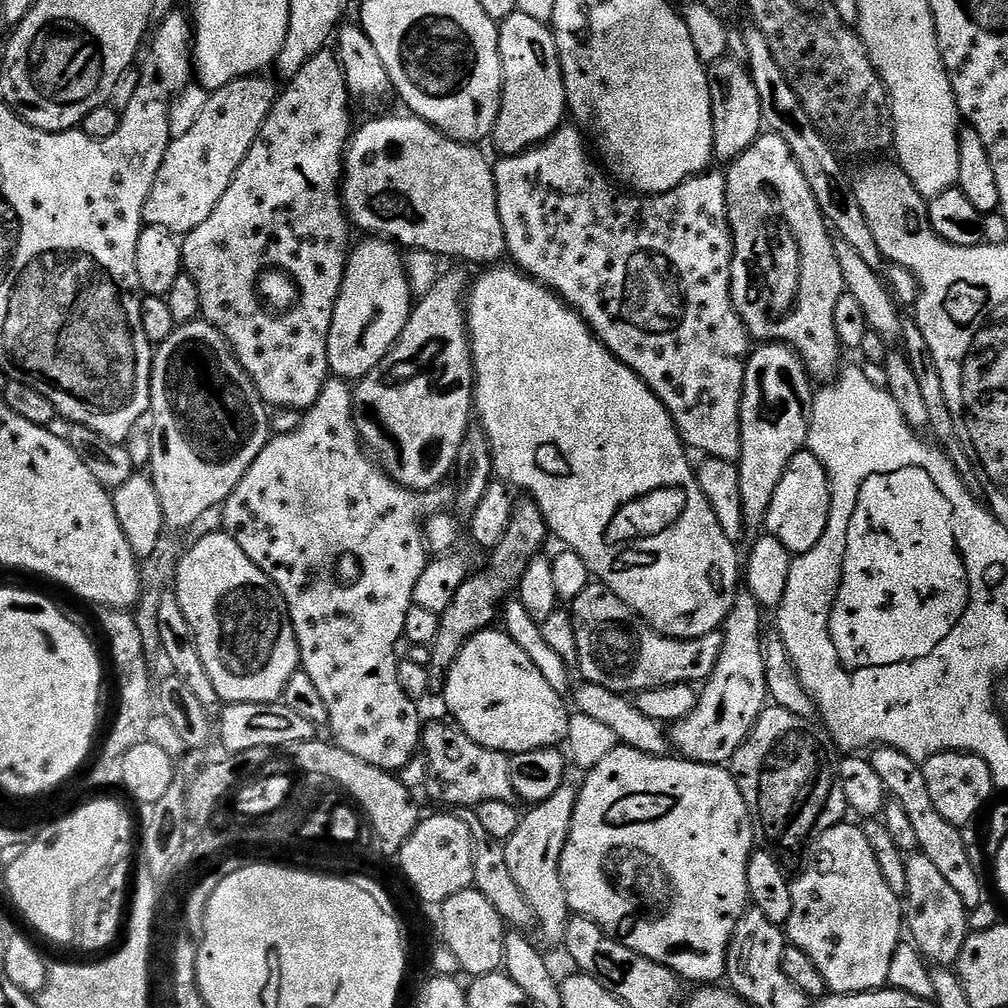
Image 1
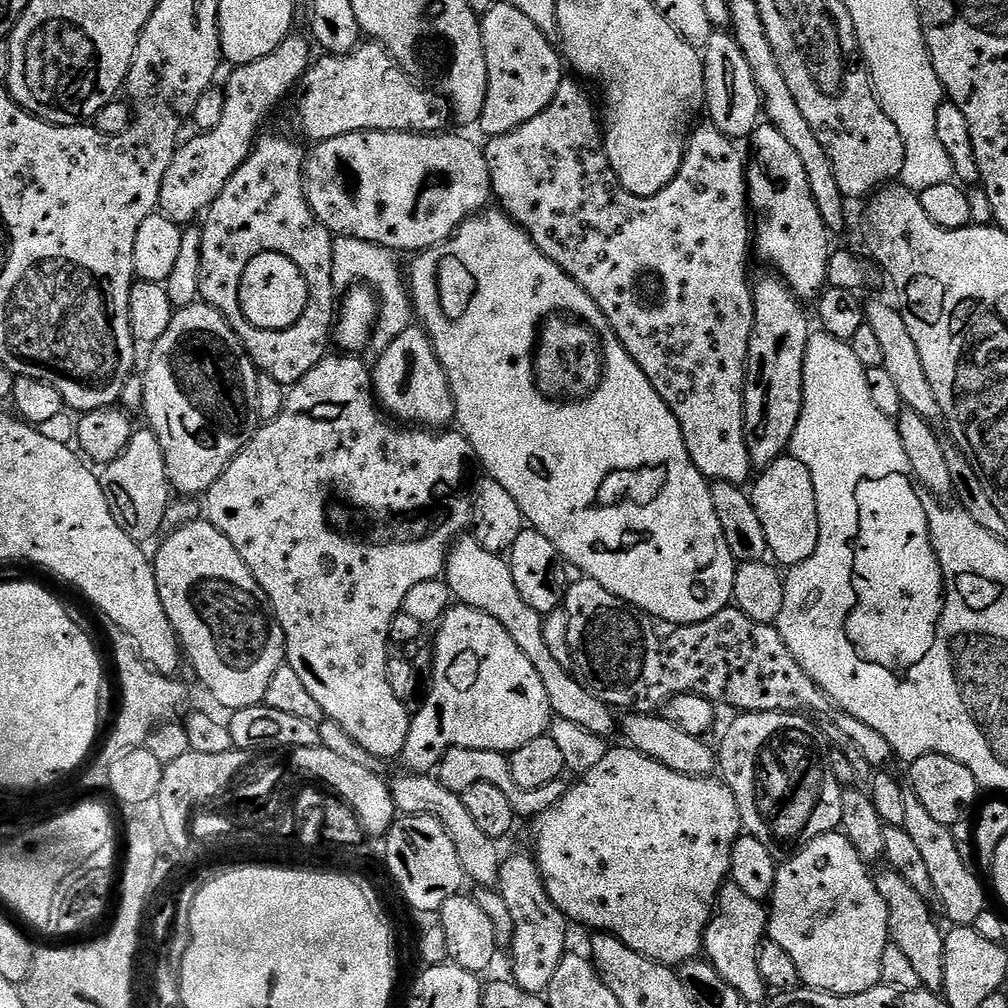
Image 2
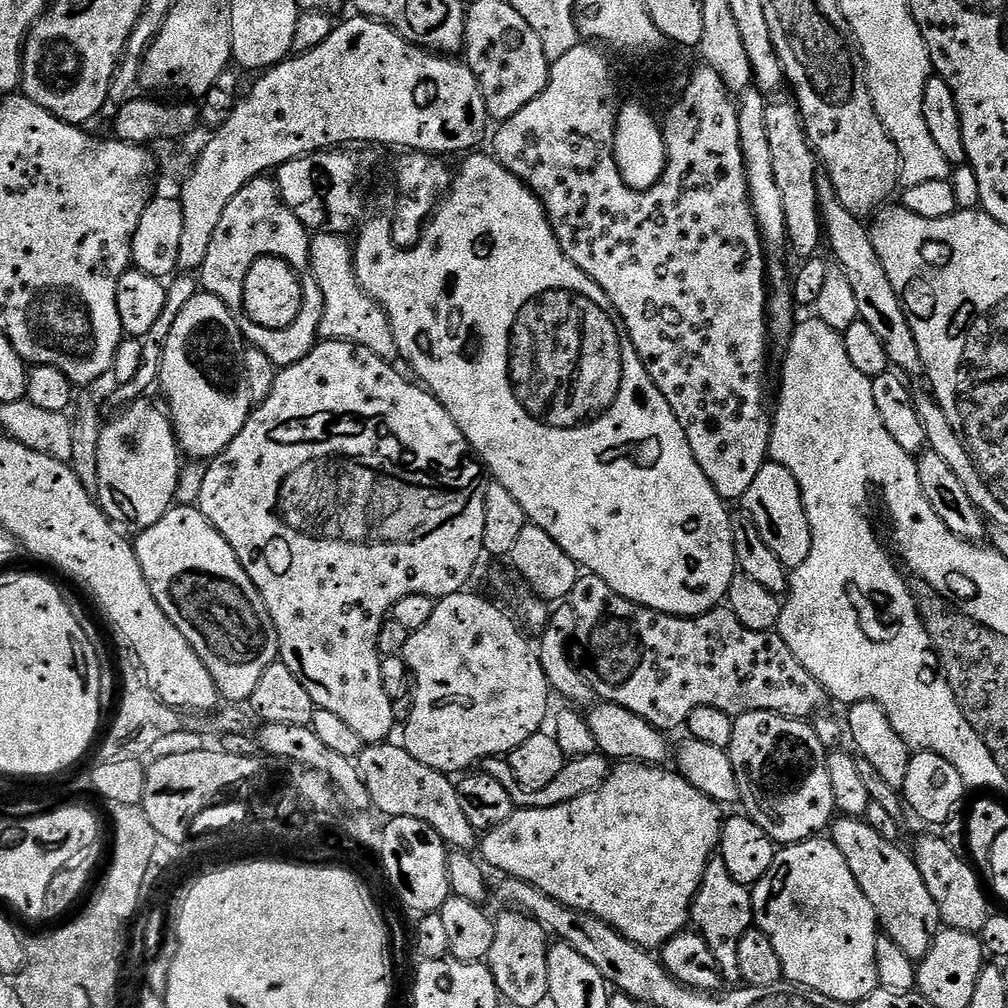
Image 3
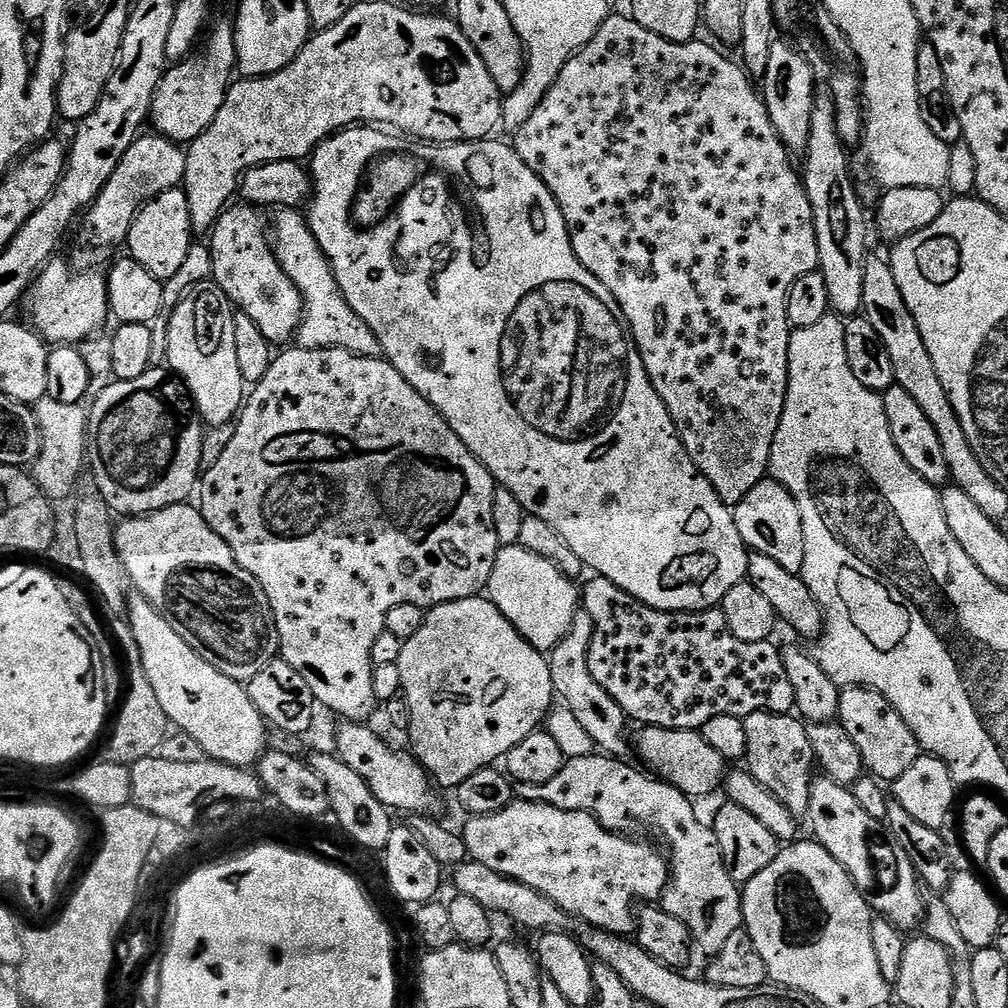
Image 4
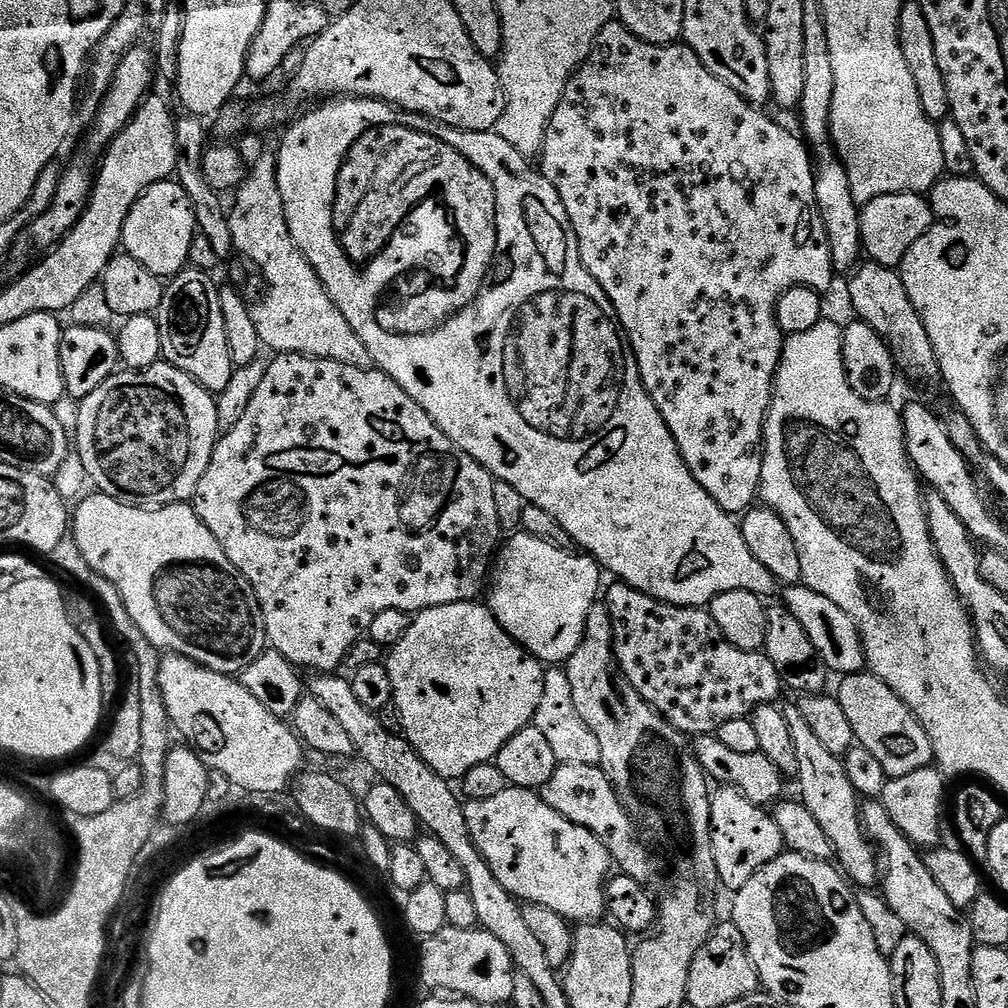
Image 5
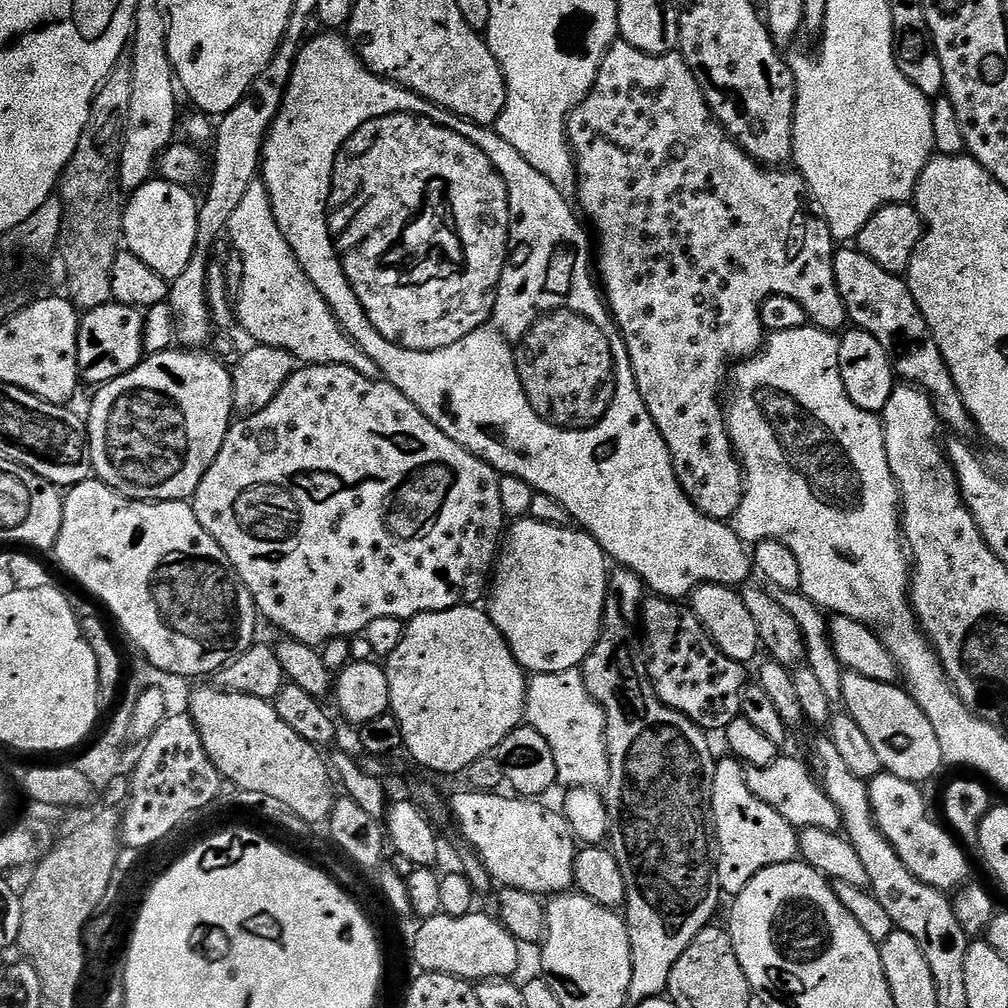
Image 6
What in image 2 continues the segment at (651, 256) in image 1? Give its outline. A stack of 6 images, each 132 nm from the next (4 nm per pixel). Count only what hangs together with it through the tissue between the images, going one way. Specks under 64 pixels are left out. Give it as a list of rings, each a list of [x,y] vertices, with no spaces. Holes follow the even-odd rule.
[[[561,79],[558,86],[558,94],[538,114],[538,118],[532,118],[513,132],[507,132],[504,136],[493,136],[483,145],[484,157],[490,170],[490,182],[492,183],[492,195],[498,201],[499,207],[516,225],[527,234],[594,302],[598,302],[598,310],[602,310],[604,317],[610,322],[616,336],[622,342],[622,346],[638,362],[638,366],[650,378],[650,386],[658,390],[662,402],[670,406],[674,418],[678,418],[678,426],[682,430],[682,438],[686,442],[686,450],[694,462],[694,466],[709,481],[730,482],[741,486],[749,483],[754,472],[754,465],[748,447],[746,446],[746,430],[744,429],[744,383],[748,373],[748,347],[750,346],[750,334],[754,326],[754,302],[752,301],[753,285],[748,284],[748,248],[750,252],[750,228],[748,232],[748,212],[750,216],[750,201],[746,191],[746,160],[740,157],[740,152],[735,143],[729,137],[724,136],[717,128],[705,126],[697,127],[689,135],[688,147],[684,149],[684,161],[680,163],[678,174],[665,186],[657,196],[632,196],[618,182],[614,170],[608,161],[608,155],[604,149],[602,124],[598,119],[598,108],[592,105],[590,97],[584,93],[585,85],[579,79]]]

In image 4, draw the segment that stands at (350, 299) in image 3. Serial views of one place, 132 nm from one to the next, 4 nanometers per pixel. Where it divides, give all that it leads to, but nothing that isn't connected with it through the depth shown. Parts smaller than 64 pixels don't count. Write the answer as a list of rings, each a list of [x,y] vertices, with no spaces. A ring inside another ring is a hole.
[[[281,208],[275,215],[276,257],[304,299],[304,317],[294,337],[295,343],[302,348],[341,348],[359,356],[383,357],[384,351],[378,338],[374,338],[374,330],[370,330],[370,326],[354,314],[350,302],[346,302],[330,262],[326,254],[322,254],[322,246],[318,246],[318,238],[314,238],[310,230],[305,213],[295,208]]]

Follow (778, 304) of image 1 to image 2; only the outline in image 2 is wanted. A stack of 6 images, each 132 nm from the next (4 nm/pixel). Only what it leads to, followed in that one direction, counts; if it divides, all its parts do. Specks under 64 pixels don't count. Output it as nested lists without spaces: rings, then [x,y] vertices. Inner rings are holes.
[[[764,122],[750,137],[756,151],[756,161],[746,168],[746,191],[751,207],[760,215],[760,229],[754,232],[754,248],[761,252],[786,281],[797,300],[815,301],[828,283],[828,258],[830,233],[818,214],[814,194],[810,194],[810,182],[806,182],[806,170],[798,159],[794,146],[778,134],[771,123]]]

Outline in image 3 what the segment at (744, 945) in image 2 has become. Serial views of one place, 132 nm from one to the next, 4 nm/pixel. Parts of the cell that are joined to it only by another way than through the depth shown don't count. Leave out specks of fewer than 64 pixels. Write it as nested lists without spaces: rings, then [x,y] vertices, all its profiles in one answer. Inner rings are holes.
[[[714,858],[708,863],[704,881],[692,903],[690,920],[695,931],[699,932],[700,937],[706,942],[706,946],[710,946],[710,954],[718,958],[718,966],[725,981],[732,986],[739,985],[741,978],[738,968],[738,944],[754,924],[752,894],[745,885],[734,882],[730,870],[726,870],[724,860]]]

